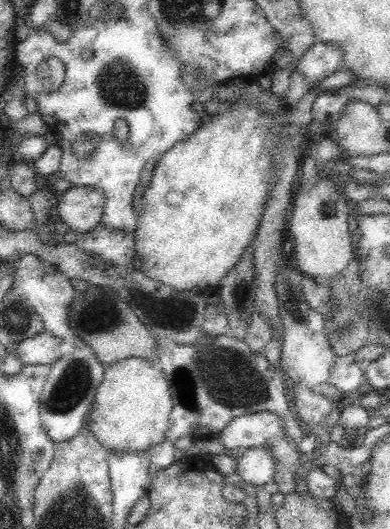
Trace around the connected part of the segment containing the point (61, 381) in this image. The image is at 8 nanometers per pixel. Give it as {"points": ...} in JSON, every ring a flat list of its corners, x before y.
{"points":[[89,346,71,349,66,356,50,366,40,396,40,420,47,436,60,443,72,439,83,427,84,418,90,413,98,386,106,367,97,359]]}

